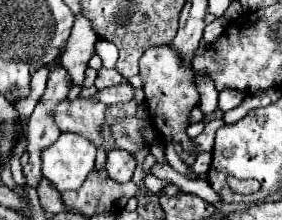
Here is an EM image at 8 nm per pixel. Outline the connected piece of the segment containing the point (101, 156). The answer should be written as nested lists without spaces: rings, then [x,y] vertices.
[[[64,99],[56,111],[54,111],[54,121],[62,131],[70,133],[80,133],[82,137],[90,139],[96,147],[96,165],[94,169],[100,171],[106,165],[106,149],[104,149],[104,137],[102,137],[102,125],[104,125],[104,111],[106,107],[100,105],[94,99],[74,99],[68,101]]]

